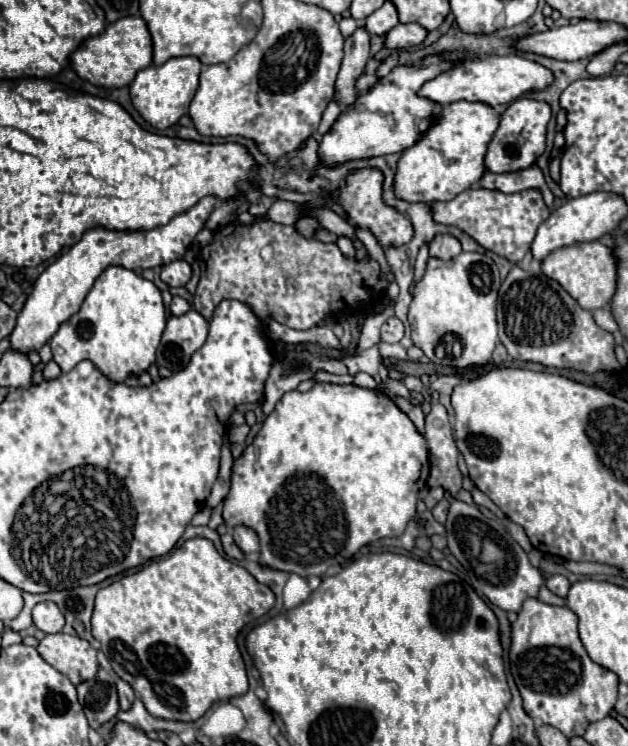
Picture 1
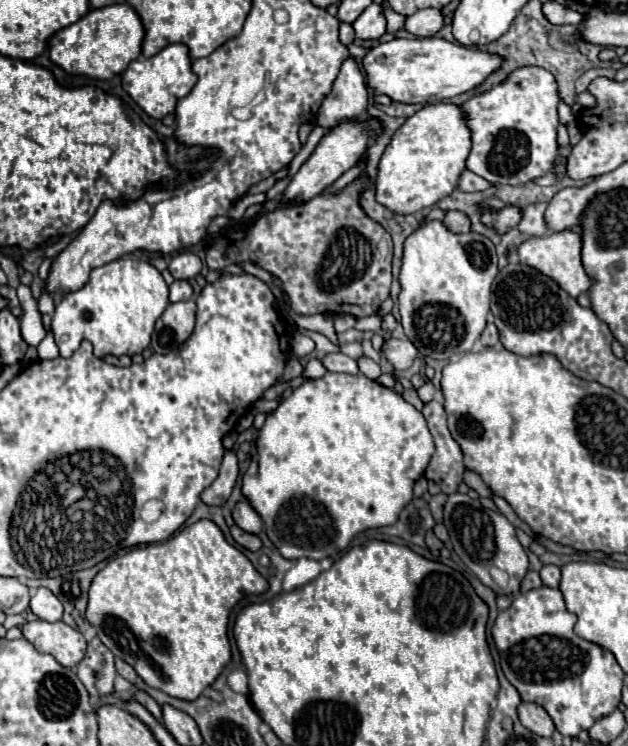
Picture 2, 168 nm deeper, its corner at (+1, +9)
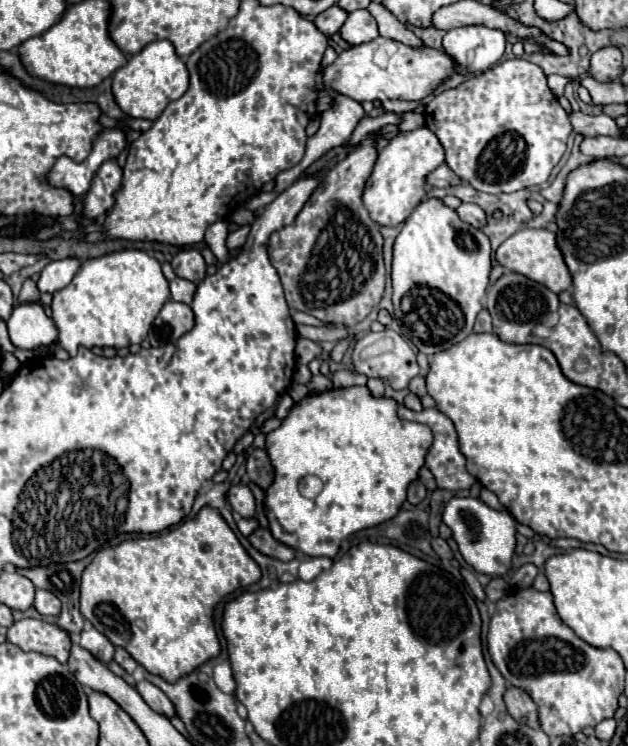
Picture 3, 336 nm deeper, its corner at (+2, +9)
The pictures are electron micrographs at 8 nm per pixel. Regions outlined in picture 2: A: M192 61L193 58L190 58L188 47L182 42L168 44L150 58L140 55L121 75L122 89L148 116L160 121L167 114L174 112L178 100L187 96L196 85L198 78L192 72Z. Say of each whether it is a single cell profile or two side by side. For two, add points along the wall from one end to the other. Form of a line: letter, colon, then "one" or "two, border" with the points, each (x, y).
A: one

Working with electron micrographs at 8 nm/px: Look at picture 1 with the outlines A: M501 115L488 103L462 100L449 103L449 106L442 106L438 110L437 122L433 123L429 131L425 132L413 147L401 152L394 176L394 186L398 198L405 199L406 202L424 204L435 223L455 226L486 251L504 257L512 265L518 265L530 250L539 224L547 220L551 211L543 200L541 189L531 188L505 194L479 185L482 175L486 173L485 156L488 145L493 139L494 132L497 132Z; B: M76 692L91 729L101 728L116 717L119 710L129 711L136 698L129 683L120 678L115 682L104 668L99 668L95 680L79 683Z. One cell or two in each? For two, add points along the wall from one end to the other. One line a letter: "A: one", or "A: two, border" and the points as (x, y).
A: two, border (478, 185), (470, 186), (447, 200), (432, 200), (423, 203)
B: two, border (116, 682), (115, 688), (120, 709)

